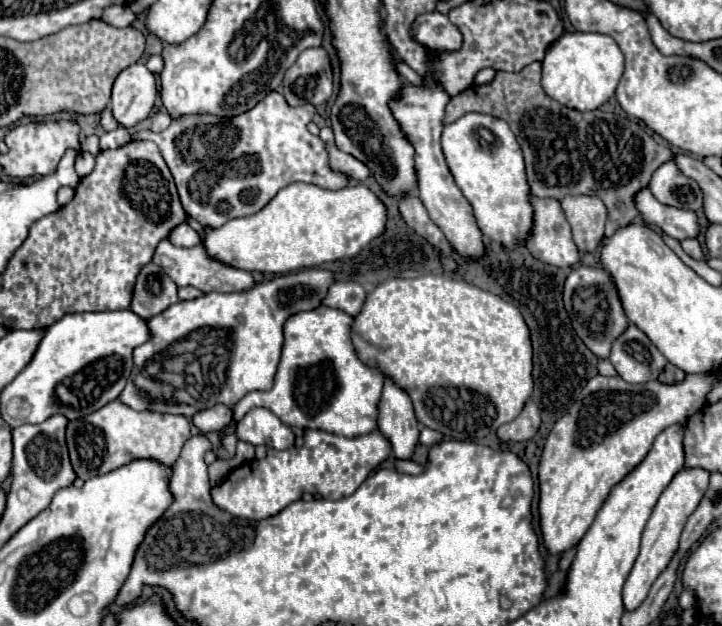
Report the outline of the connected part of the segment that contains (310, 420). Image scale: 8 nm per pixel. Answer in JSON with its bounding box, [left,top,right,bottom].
[234,307,384,437]

